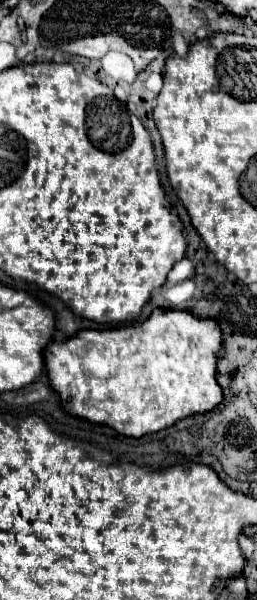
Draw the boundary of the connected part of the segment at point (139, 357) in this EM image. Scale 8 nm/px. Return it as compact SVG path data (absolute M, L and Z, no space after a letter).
M156 309L146 321L130 327L114 329L84 329L62 343L46 347L46 369L52 387L62 399L62 407L92 423L108 425L122 435L142 437L174 425L180 419L208 413L224 401L224 391L218 385L218 359L224 349L222 329L210 317L194 317L190 311Z

